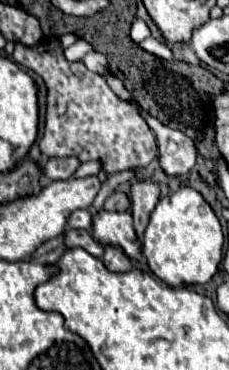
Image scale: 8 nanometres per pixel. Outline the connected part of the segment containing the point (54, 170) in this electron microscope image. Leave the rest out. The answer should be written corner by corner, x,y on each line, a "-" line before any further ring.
70,156
70,158
50,158
42,168
50,180
66,180
76,172
78,166
80,166
80,160

